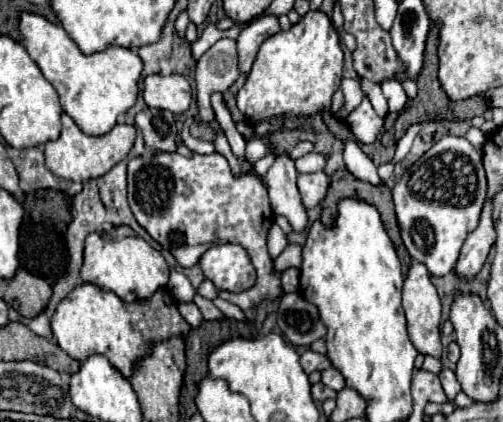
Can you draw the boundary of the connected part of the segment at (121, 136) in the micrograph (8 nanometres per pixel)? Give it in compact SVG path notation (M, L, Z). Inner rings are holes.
M61 114L61 124L63 124L63 130L61 130L59 138L43 144L45 166L55 176L75 180L75 182L97 178L97 176L105 174L107 170L111 170L119 160L123 160L127 156L129 148L133 146L133 140L135 140L135 126L129 126L129 124L115 124L113 130L109 130L103 136L83 134L81 128L67 114Z

